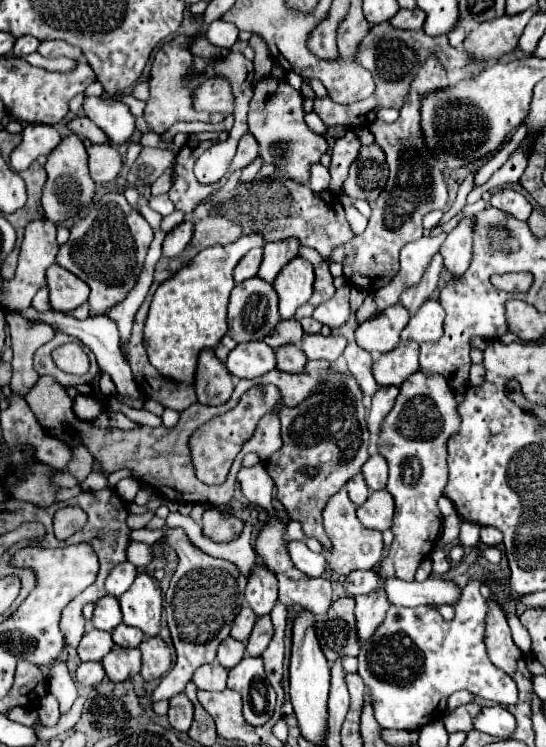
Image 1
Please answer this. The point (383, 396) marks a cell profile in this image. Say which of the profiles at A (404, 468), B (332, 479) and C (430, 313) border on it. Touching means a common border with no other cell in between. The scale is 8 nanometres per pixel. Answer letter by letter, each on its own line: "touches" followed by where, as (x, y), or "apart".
A: touches (389, 411)
B: touches (366, 422)
C: apart

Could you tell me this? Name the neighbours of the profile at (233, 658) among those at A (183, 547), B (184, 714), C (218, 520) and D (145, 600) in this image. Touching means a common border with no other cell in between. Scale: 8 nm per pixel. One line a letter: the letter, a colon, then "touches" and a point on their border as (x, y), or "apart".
A: touches (219, 646)
B: apart
C: apart
D: apart

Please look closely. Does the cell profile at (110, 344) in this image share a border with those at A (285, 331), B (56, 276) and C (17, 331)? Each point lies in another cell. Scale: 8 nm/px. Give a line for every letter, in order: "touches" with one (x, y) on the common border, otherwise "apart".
A: apart
B: touches (60, 311)
C: touches (34, 321)

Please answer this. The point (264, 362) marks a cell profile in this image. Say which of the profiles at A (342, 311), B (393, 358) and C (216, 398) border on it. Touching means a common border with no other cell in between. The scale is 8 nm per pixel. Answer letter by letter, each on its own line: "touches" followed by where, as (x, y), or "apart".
A: apart
B: apart
C: touches (229, 371)

